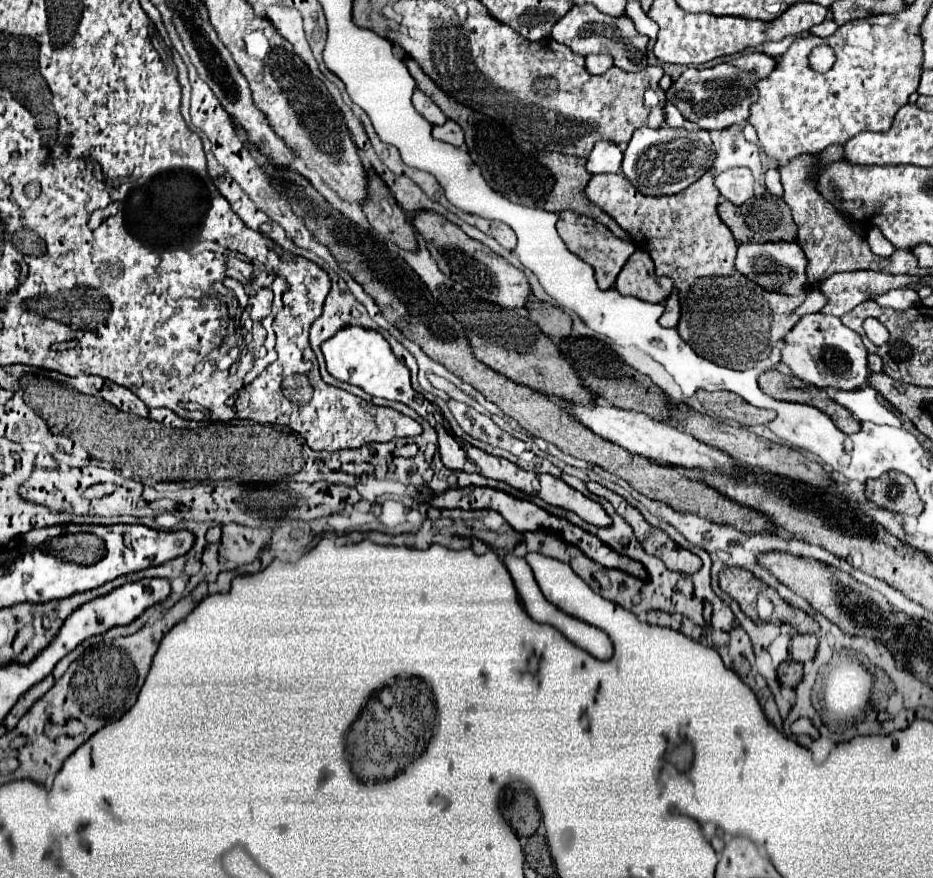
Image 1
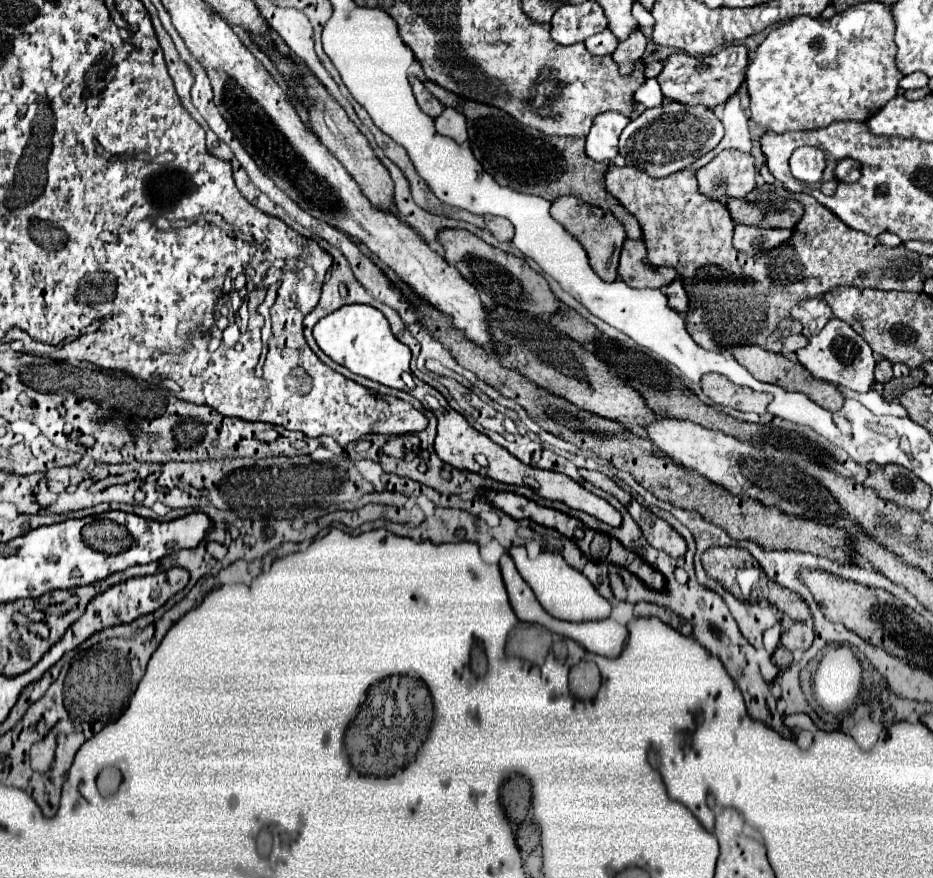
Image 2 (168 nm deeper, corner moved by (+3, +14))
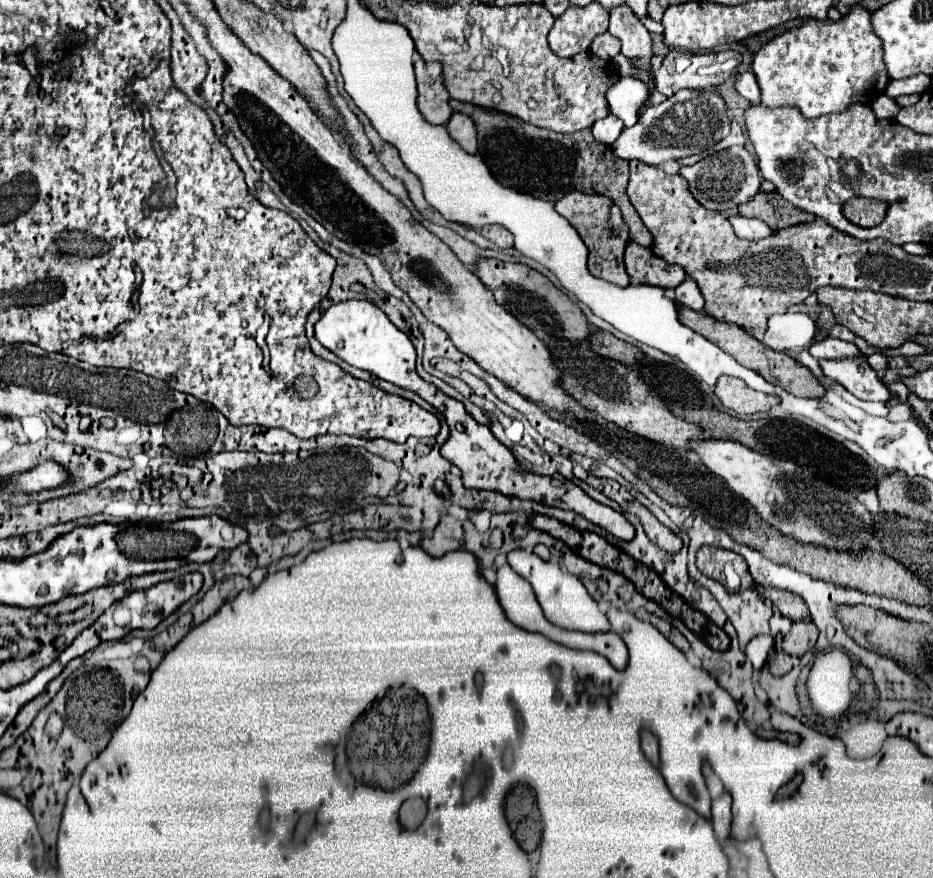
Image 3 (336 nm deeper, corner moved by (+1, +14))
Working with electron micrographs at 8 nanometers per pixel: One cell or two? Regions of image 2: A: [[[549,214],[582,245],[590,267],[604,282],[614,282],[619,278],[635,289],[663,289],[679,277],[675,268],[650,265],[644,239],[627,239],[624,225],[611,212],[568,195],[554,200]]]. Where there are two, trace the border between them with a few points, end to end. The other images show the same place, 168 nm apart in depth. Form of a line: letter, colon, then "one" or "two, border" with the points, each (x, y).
A: two, border (626, 238), (618, 258), (616, 269), (618, 277)

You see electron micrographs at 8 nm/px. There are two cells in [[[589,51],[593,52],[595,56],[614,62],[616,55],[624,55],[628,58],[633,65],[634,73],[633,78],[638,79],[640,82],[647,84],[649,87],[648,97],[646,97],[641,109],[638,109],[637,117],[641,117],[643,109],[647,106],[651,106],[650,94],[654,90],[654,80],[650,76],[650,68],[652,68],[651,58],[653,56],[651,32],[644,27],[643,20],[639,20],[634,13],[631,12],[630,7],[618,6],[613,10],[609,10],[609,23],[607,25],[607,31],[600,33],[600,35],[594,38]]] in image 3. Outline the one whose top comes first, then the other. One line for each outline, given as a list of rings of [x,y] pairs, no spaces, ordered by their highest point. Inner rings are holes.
[[[618,6],[609,10],[609,23],[607,31],[611,36],[619,38],[621,43],[621,55],[628,58],[633,65],[633,78],[647,84],[649,87],[648,97],[646,97],[641,109],[638,109],[637,117],[641,117],[643,109],[651,106],[650,94],[654,90],[654,80],[650,76],[652,68],[651,58],[653,56],[651,32],[644,27],[643,20],[639,20],[630,7]]]
[[[608,31],[600,33],[594,38],[589,51],[595,56],[614,62],[616,55],[621,55],[621,43],[619,38],[611,36]]]

